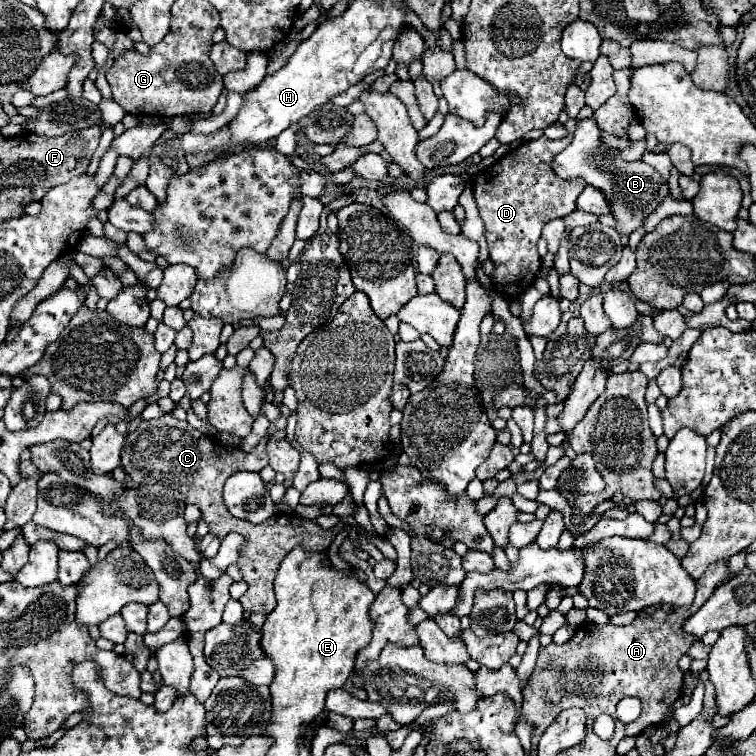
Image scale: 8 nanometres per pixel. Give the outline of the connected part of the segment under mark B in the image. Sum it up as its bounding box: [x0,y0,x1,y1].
[552,119,670,235]

